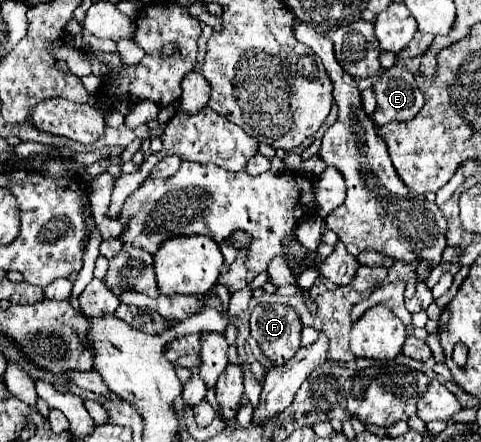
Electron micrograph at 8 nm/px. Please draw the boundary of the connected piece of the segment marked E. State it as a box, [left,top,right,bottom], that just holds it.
[373,63,423,127]

